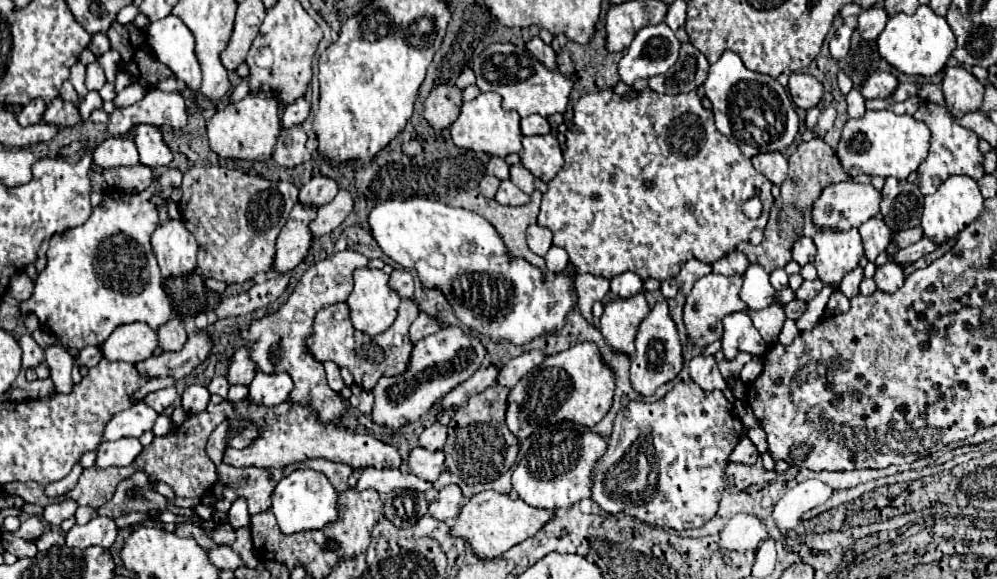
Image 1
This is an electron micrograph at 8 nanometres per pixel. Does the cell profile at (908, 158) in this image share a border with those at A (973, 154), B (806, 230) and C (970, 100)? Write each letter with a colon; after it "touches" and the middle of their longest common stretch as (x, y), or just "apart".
A: touches (929, 139)
B: touches (841, 164)
C: apart

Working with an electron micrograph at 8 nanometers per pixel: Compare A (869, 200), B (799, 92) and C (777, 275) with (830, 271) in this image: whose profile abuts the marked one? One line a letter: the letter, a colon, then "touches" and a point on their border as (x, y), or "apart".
A: touches (839, 229)
B: apart
C: apart

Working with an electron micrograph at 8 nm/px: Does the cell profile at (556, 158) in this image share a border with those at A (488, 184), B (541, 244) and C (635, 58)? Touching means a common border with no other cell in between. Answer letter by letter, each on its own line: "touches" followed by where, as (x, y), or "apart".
A: apart
B: apart
C: apart

